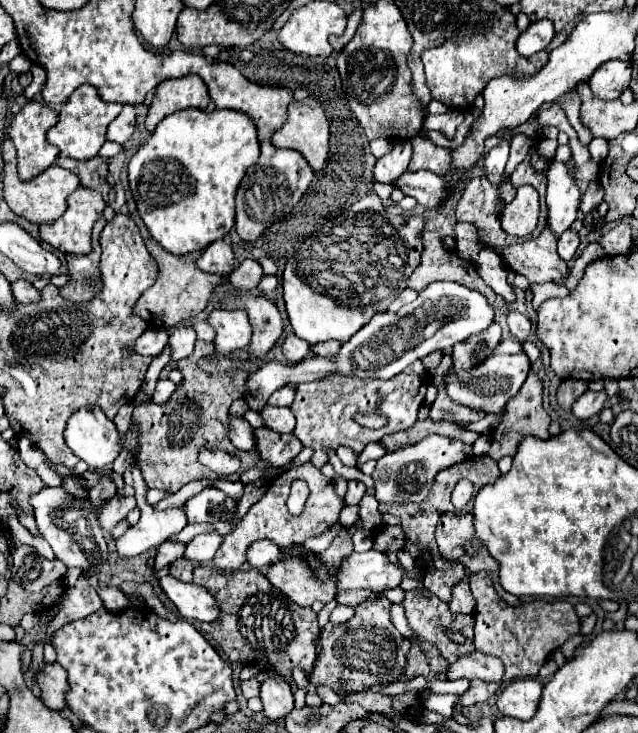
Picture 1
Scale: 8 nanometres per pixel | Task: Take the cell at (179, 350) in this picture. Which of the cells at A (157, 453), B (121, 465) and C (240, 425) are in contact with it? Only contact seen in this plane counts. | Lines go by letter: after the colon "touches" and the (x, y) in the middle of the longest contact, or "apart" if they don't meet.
A: touches (188, 355)
B: apart
C: apart

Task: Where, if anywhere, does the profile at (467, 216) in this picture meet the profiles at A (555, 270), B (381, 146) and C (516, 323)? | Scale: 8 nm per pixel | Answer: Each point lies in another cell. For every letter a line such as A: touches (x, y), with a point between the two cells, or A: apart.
A: touches (512, 244)
B: apart
C: apart

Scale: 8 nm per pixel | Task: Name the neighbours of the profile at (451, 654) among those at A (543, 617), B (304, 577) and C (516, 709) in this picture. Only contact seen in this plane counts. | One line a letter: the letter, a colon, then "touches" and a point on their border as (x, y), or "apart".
A: touches (473, 632)
B: apart
C: apart

